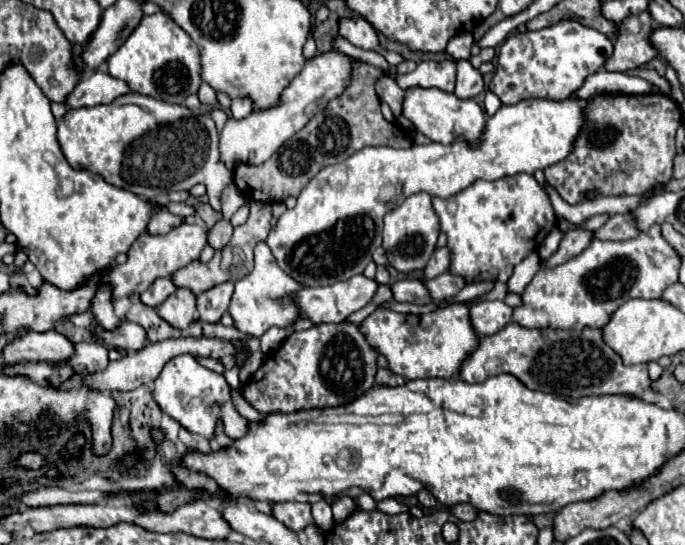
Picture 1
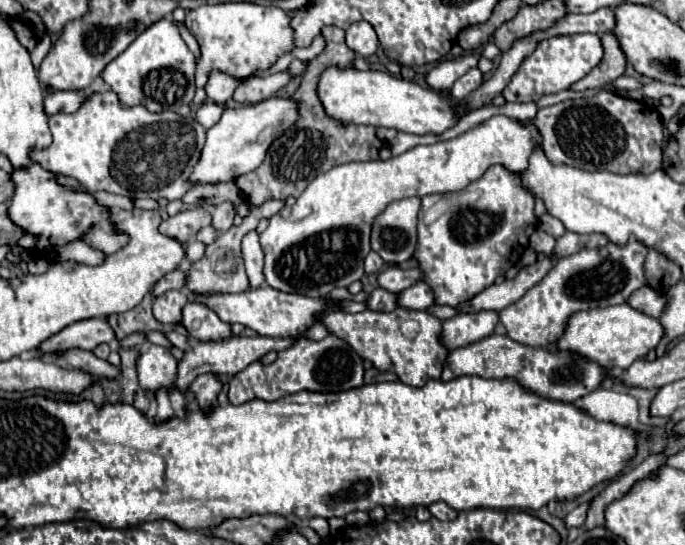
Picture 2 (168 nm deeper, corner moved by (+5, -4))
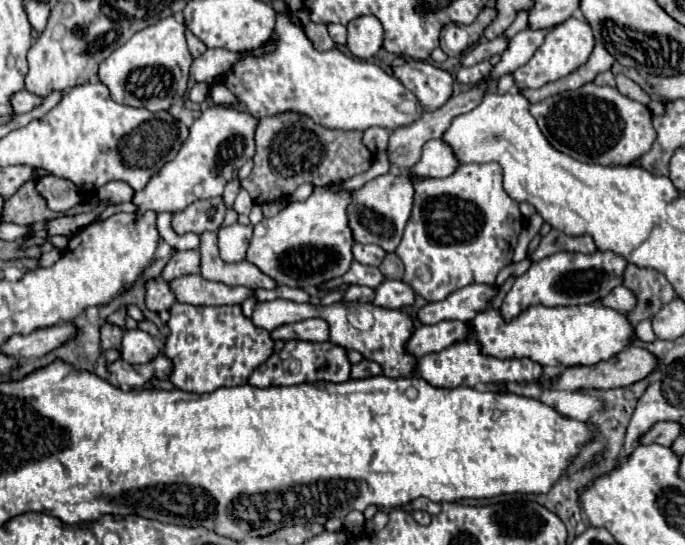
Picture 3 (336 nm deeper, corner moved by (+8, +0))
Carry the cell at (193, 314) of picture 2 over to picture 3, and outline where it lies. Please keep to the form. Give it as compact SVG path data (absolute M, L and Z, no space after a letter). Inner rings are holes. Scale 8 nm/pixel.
M176 302L170 310L170 336L166 338L166 356L174 362L174 372L170 382L186 392L195 394L210 393L216 384L244 384L252 370L260 366L270 354L274 342L266 330L260 330L252 324L252 320L242 316L240 306L192 306Z

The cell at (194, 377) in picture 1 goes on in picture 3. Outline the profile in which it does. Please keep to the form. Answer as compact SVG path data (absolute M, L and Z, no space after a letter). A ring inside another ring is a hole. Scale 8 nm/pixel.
M128 330L122 338L122 358L128 364L150 362L158 356L158 346L150 334L142 330Z

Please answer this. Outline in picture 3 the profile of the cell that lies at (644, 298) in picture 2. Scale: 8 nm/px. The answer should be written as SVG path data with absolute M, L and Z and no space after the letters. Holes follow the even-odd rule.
M616 286L604 300L600 300L600 304L628 314L632 308L636 308L636 296L632 296L632 292L628 292L628 288Z

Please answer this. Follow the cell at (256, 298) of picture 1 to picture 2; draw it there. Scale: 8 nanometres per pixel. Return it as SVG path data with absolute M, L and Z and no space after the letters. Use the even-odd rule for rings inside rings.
M255 230L243 236L241 258L245 264L245 272L249 276L251 288L259 288L265 280L263 280L263 254L259 252L259 234Z

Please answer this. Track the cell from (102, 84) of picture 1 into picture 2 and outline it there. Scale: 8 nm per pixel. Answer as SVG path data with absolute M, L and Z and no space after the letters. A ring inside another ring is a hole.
M45 92L43 108L47 116L53 116L55 112L75 112L83 100L85 96L81 92Z

